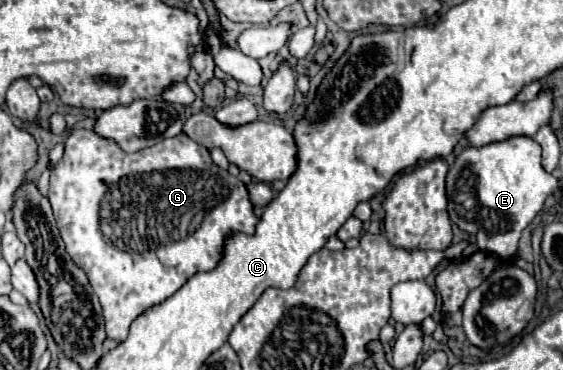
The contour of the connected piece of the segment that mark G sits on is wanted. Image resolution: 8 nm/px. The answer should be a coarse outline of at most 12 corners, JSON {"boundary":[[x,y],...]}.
{"boundary":[[73,130],[49,202],[123,342],[255,234],[187,134]]}

